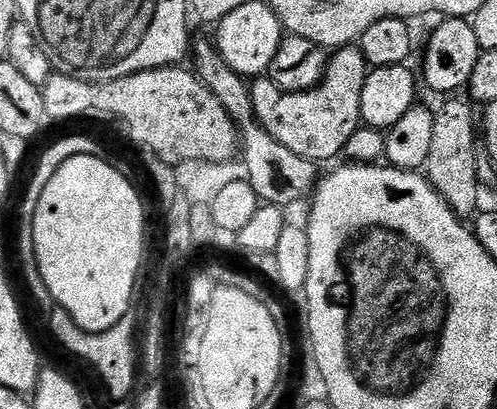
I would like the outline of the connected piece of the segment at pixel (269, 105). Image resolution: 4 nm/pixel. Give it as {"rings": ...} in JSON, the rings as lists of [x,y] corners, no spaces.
{"rings":[[[352,44],[330,55],[327,74],[311,90],[289,92],[270,80],[252,81],[255,116],[269,136],[285,144],[289,152],[297,152],[297,156],[305,156],[305,160],[322,164],[342,155],[353,132],[361,129],[361,92],[365,92],[368,73],[362,50]]]}

